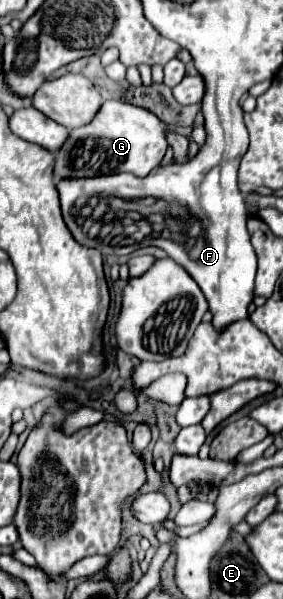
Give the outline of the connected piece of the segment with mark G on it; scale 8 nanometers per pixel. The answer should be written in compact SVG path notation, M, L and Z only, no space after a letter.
M105 101L99 113L91 123L71 129L67 141L55 151L53 175L59 179L77 179L77 177L97 177L97 175L113 175L113 173L135 173L137 177L145 177L155 165L161 163L167 141L165 141L167 125L143 107L135 107L125 101Z

